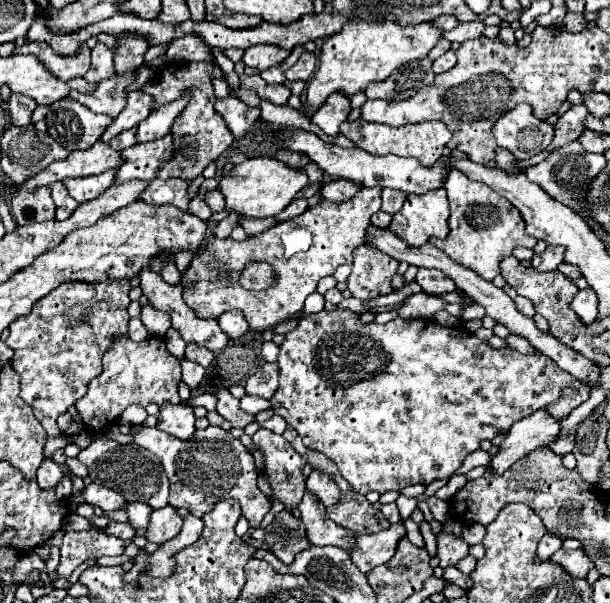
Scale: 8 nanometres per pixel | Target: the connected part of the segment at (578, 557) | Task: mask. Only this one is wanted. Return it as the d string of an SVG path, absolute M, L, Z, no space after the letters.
M560 549L560 551L556 551L552 555L550 561L562 565L564 571L568 571L576 579L584 579L588 575L588 571L594 567L592 561L584 555L582 549L576 549L576 551L564 551L564 549Z

